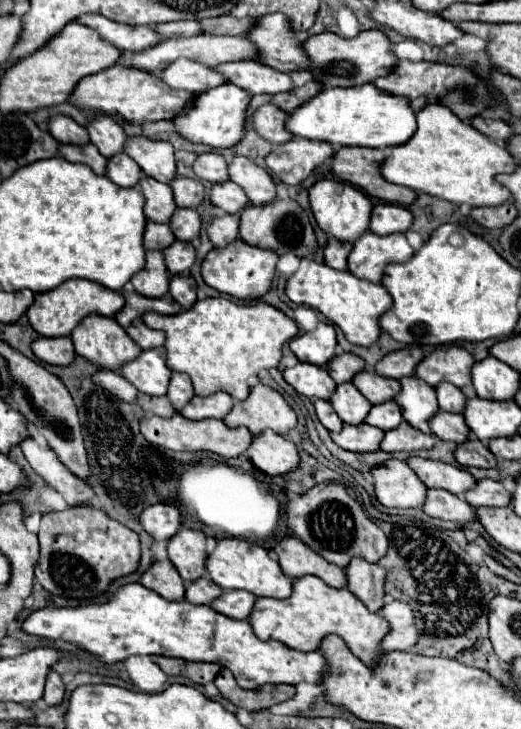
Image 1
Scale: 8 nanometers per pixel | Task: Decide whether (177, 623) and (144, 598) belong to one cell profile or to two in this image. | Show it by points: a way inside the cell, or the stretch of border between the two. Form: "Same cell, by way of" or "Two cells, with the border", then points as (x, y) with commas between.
Same cell, by way of (161, 610)

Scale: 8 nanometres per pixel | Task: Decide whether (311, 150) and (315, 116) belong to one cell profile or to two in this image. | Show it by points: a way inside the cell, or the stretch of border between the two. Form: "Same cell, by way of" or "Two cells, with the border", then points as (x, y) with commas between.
Two cells, with the border (294, 138), (305, 138), (310, 140), (324, 141), (338, 148)

